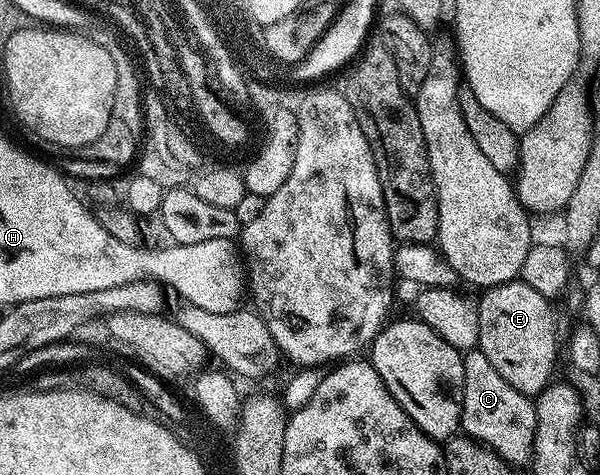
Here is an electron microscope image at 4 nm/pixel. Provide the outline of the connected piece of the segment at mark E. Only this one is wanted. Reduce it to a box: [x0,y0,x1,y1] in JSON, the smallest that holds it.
[477,281,555,396]

